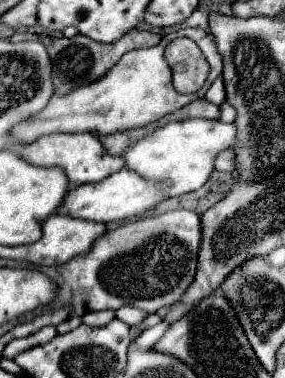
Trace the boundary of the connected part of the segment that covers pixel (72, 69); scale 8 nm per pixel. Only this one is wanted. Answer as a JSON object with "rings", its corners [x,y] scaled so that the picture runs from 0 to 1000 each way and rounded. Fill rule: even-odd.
{"rings":[[[456,79],[442,85],[421,106],[400,106],[386,116],[337,111],[309,95],[267,90],[260,101],[168,101],[140,95],[140,111],[168,127],[175,159],[182,159],[182,222],[189,222],[189,249],[225,254],[232,243],[253,243],[295,222],[323,222],[351,212],[442,138],[477,132],[477,127],[526,127],[561,111],[561,90],[540,85],[491,85],[491,79]]]}

